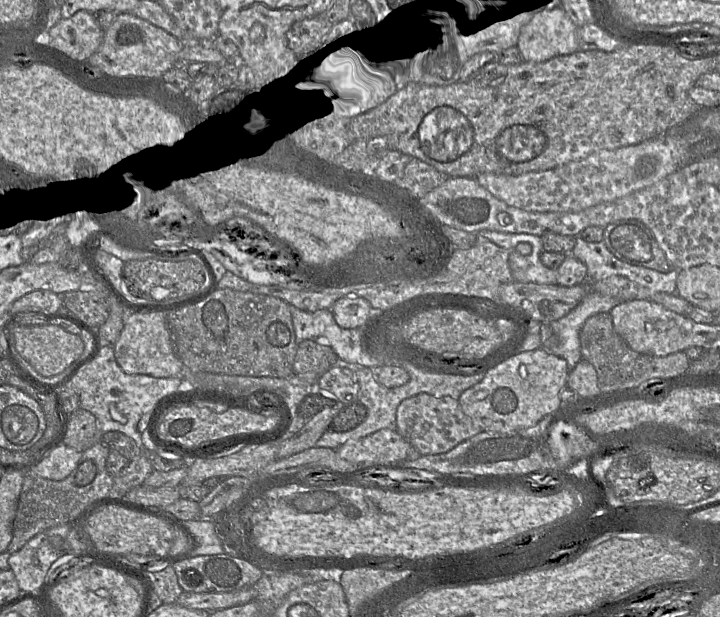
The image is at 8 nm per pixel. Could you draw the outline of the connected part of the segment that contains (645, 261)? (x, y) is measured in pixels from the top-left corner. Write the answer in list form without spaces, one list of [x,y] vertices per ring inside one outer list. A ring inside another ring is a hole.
[[[633,219],[619,220],[603,229],[602,242],[617,259],[661,273],[672,270],[651,230]]]

